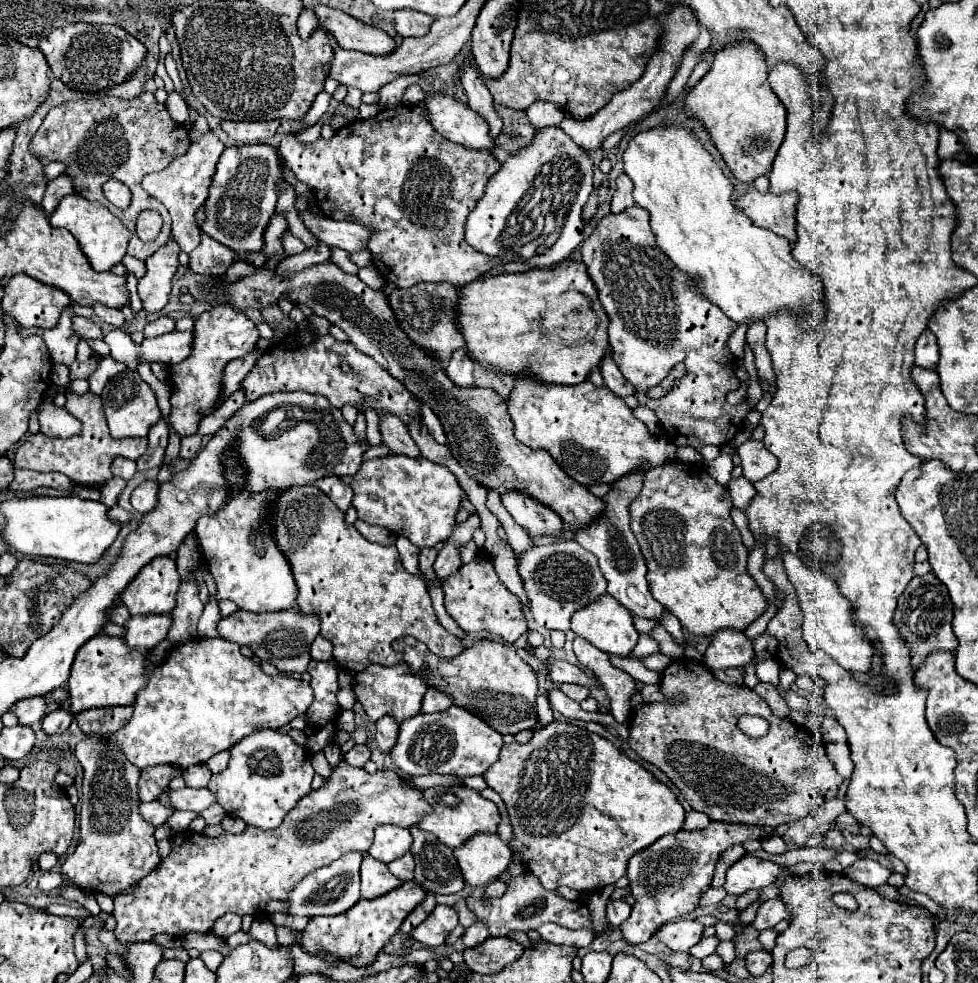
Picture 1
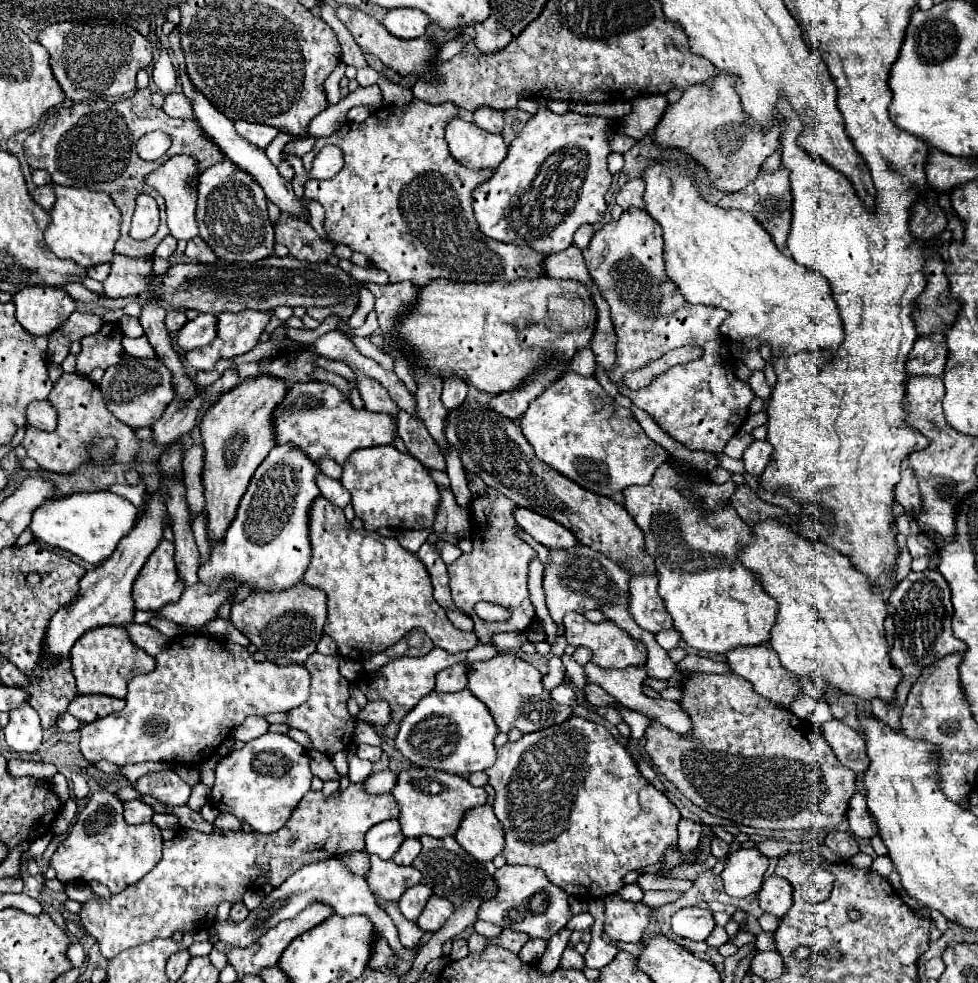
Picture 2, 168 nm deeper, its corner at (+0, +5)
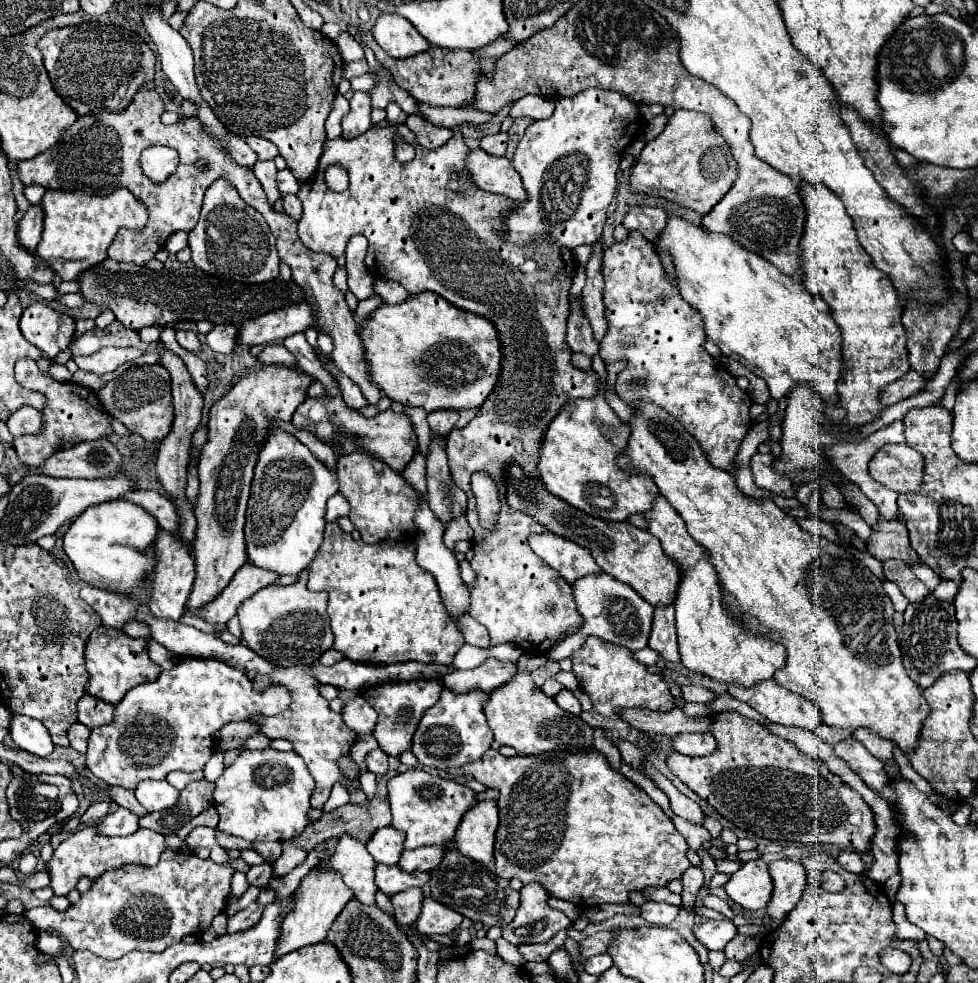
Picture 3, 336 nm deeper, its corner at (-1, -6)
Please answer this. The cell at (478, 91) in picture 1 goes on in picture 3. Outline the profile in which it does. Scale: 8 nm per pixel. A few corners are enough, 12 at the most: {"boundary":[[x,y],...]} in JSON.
{"boundary":[[487,134],[481,150],[491,156],[505,156],[509,136]]}

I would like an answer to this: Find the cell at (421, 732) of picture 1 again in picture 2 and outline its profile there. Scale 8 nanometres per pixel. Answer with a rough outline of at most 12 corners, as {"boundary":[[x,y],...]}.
{"boundary":[[468,689],[432,691],[394,747],[454,775],[494,765],[498,727]]}

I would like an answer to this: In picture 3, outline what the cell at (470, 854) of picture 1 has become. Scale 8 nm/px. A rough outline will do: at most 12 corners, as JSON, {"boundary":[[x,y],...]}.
{"boundary":[[479,800],[455,832],[471,860],[493,860],[497,802]]}

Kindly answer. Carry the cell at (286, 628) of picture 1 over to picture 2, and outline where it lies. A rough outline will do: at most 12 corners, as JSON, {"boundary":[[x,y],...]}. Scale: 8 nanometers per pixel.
{"boundary":[[250,593],[230,621],[268,661],[304,663],[326,593]]}

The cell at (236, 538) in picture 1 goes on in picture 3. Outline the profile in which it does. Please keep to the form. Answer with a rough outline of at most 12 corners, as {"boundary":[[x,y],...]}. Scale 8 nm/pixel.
{"boundary":[[269,428],[247,508],[249,562],[307,570],[337,472]]}

